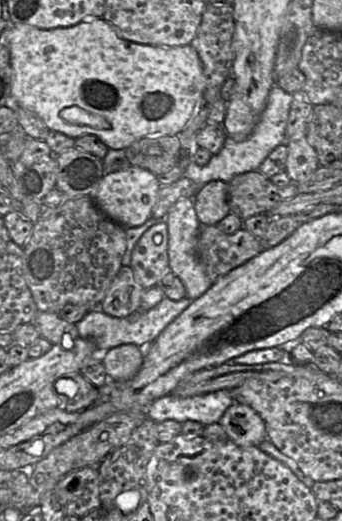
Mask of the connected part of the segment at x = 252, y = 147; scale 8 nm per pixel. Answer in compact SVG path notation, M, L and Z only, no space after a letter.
M274 84L269 91L260 118L250 135L240 142L227 136L221 150L213 154L206 165L200 166L194 161L190 161L184 169L184 177L192 180L200 190L208 182L220 180L228 184L238 174L258 170L261 163L275 147L288 143L288 139L285 138L285 130L291 102L292 94Z

